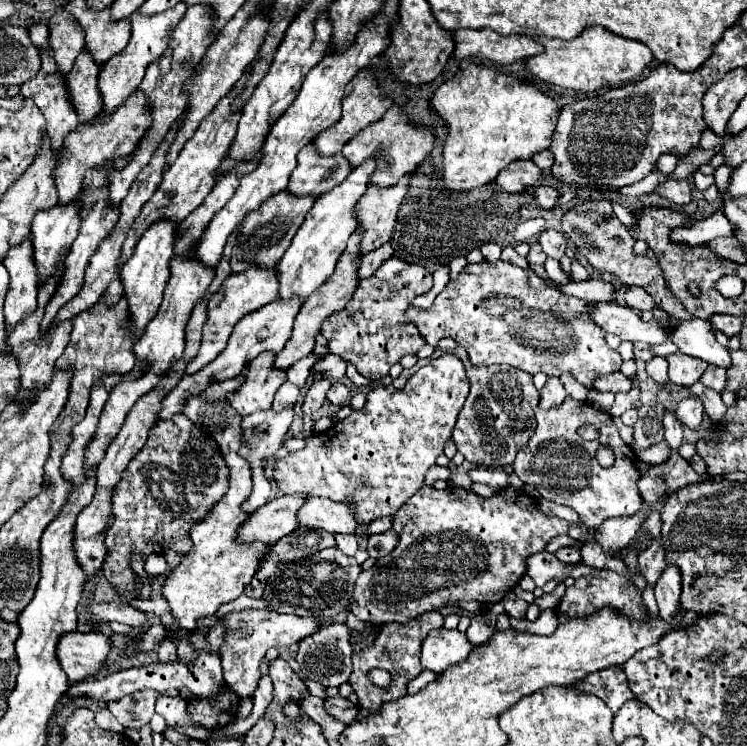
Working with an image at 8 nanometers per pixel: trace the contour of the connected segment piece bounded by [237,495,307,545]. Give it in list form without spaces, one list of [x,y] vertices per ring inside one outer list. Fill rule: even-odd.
[[[281,495],[265,503],[265,507],[249,515],[249,519],[241,525],[241,529],[237,531],[239,541],[247,545],[255,539],[275,543],[291,531],[299,529],[297,513],[305,505],[305,501],[305,495]]]

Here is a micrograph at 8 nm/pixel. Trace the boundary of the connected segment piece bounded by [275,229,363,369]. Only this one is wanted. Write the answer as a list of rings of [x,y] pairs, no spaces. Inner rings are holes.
[[[363,229],[361,231],[355,231],[351,237],[349,237],[349,247],[343,251],[341,259],[337,261],[337,267],[335,267],[335,273],[317,289],[313,291],[313,295],[307,297],[305,305],[301,307],[297,319],[295,319],[295,327],[293,327],[293,335],[291,339],[287,341],[285,349],[277,355],[275,359],[275,369],[287,369],[291,367],[295,361],[307,357],[313,347],[315,347],[315,337],[321,333],[321,325],[325,319],[329,319],[331,315],[343,311],[349,303],[349,299],[353,297],[357,285],[359,285],[359,263],[361,263],[361,237],[363,237]]]

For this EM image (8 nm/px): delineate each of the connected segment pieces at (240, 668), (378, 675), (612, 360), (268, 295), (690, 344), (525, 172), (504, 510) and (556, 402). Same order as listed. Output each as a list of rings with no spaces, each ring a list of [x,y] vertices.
[[[247,609],[245,613],[227,613],[223,617],[225,625],[225,635],[221,643],[221,663],[223,663],[223,679],[227,687],[241,699],[253,697],[261,671],[259,665],[265,659],[265,653],[271,647],[293,647],[301,643],[303,639],[311,637],[319,629],[319,621],[315,617],[297,617],[297,615],[281,615],[281,613],[271,613],[271,611],[255,611]]]
[[[379,668],[372,669],[369,672],[369,679],[378,687],[388,687],[391,683],[391,675]]]
[[[481,261],[477,265],[469,263],[457,275],[457,279],[449,281],[447,287],[437,295],[431,309],[419,313],[417,309],[409,307],[407,315],[417,325],[425,343],[435,345],[439,339],[451,337],[467,351],[469,361],[475,367],[511,365],[529,375],[543,371],[549,377],[571,373],[581,385],[591,387],[597,375],[619,371],[623,359],[615,349],[607,345],[605,331],[597,327],[597,323],[593,323],[593,319],[589,317],[589,307],[589,301],[565,295],[559,289],[545,285],[531,269],[521,269],[505,261]]]
[[[249,267],[245,269],[243,273],[237,273],[237,275],[231,275],[221,291],[217,295],[213,295],[213,299],[209,301],[209,319],[203,327],[203,345],[197,353],[197,357],[193,361],[189,361],[189,367],[187,367],[187,373],[197,373],[201,371],[207,363],[211,363],[225,347],[227,347],[227,341],[229,341],[229,335],[235,327],[235,323],[245,317],[247,313],[251,311],[257,311],[259,307],[263,307],[265,303],[269,301],[275,301],[277,299],[277,293],[279,293],[279,287],[277,287],[277,269],[271,267]]]
[[[693,319],[689,323],[679,321],[677,331],[673,331],[671,341],[685,355],[703,359],[709,365],[717,365],[717,367],[725,367],[725,369],[731,367],[729,351],[727,351],[727,347],[717,343],[709,321],[701,321],[701,319]]]
[[[529,161],[529,163],[511,163],[509,167],[505,167],[505,171],[501,171],[501,175],[497,175],[495,185],[499,189],[505,189],[507,193],[521,193],[529,187],[535,187],[539,183],[541,177],[541,169]]]
[[[421,487],[393,519],[393,531],[399,533],[399,545],[387,557],[381,557],[375,567],[361,571],[349,601],[351,613],[365,623],[407,623],[425,611],[441,609],[449,601],[499,603],[525,575],[527,557],[543,551],[553,537],[563,535],[569,529],[567,521],[543,515],[529,495],[511,487],[501,489],[489,499],[457,487],[447,487],[443,491]]]
[[[549,379],[547,385],[541,389],[539,407],[541,409],[557,409],[565,401],[565,397],[567,397],[567,393],[565,393],[561,381],[559,379]]]

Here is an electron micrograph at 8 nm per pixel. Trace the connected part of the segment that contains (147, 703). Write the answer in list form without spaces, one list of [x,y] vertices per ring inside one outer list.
[[[137,691],[133,695],[111,701],[107,709],[123,727],[141,729],[151,721],[155,713],[155,697],[157,697],[155,691]]]

